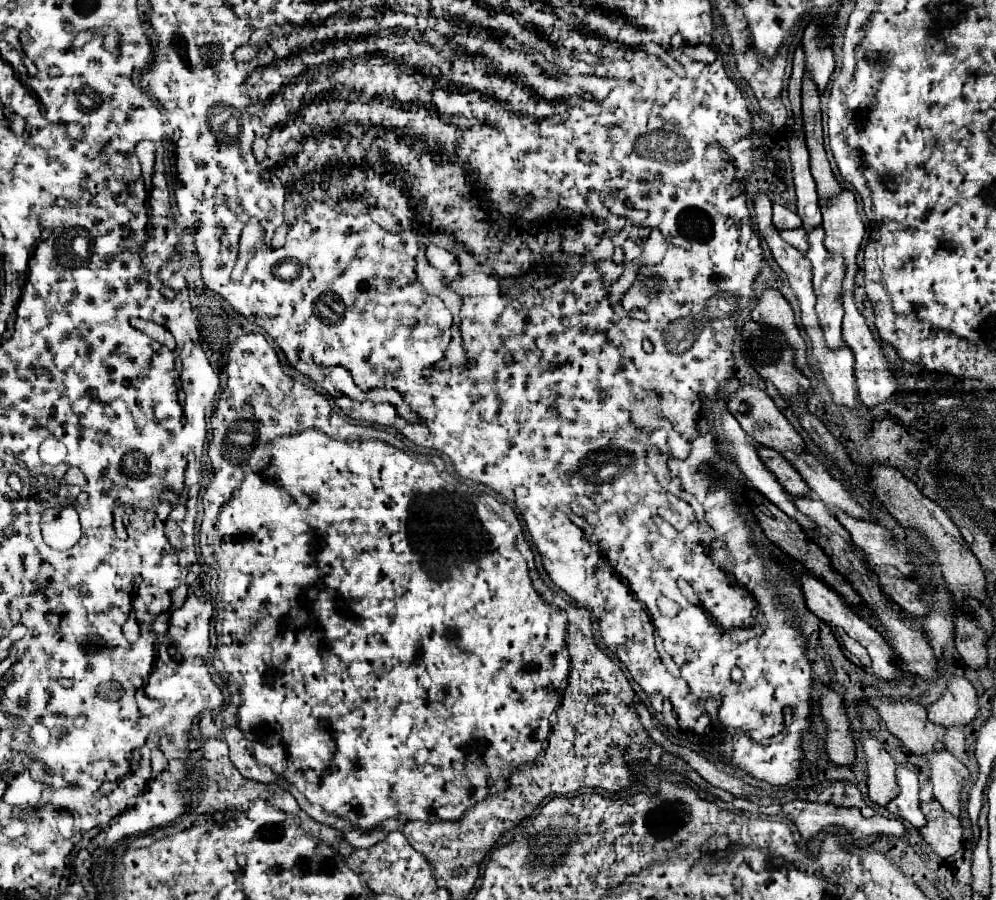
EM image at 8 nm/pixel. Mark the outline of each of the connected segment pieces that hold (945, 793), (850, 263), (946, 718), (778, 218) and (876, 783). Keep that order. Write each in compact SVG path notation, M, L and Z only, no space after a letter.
M947 750L927 756L935 800L953 816L961 818L961 790L971 780L969 770Z
M841 190L841 194L831 196L831 200L825 202L821 212L825 228L825 248L845 258L847 272L843 280L843 292L851 292L855 286L853 278L857 272L855 256L865 234L865 226L859 218L853 192Z
M953 676L949 682L949 688L943 692L943 696L927 708L929 720L939 726L967 726L979 716L979 702L975 688L959 678Z
M773 204L773 224L777 230L787 230L787 228L799 228L801 218L797 212L791 212L779 204Z
M865 734L863 736L863 750L867 754L869 762L869 798L873 804L885 806L889 800L893 800L899 794L899 786L895 780L895 768L897 764L889 756L889 752L881 746L879 740Z

